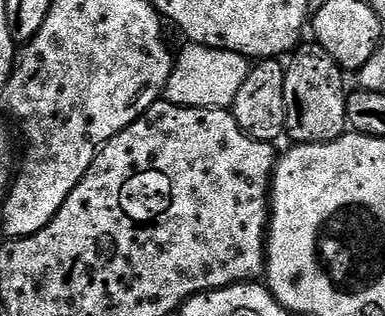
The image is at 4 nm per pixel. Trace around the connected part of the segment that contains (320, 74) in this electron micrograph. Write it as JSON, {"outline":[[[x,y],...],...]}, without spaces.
{"outline":[[[317,50],[312,51],[298,51],[285,69],[285,136],[298,144],[332,142],[347,132],[346,73],[331,57]]]}

